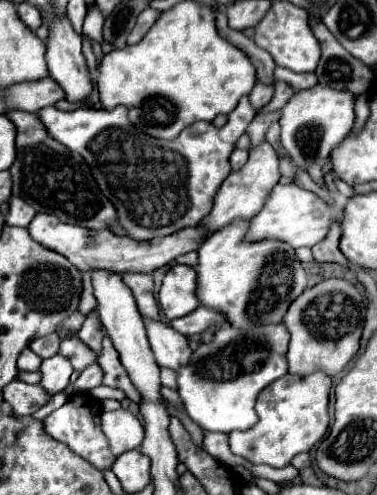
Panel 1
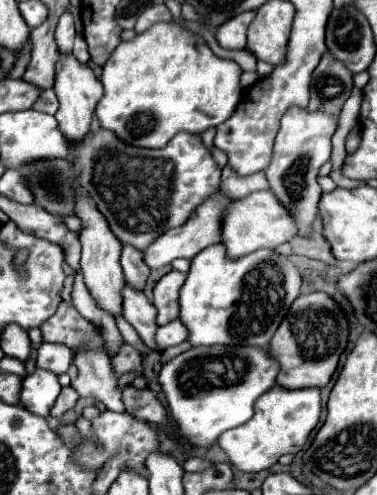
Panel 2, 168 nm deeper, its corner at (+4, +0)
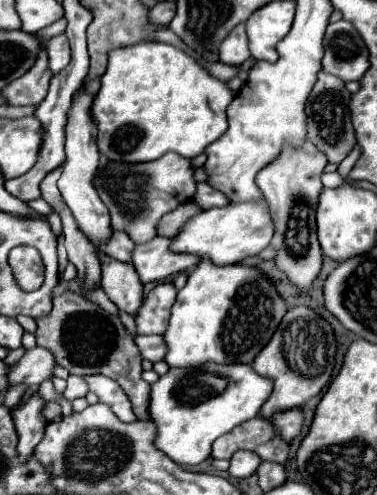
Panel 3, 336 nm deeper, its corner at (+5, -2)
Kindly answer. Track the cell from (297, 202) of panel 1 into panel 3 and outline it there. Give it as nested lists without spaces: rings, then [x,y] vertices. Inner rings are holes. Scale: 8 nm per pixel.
[[[260,200],[228,204],[224,208],[212,208],[192,216],[174,236],[170,250],[178,254],[196,254],[200,260],[208,258],[216,266],[226,266],[250,256],[258,256],[270,244],[270,240],[272,220],[268,220],[268,206]]]

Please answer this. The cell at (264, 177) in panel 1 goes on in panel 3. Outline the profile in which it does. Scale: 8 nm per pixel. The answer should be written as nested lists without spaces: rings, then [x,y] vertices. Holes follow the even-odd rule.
[[[156,236],[154,240],[146,244],[138,244],[132,252],[132,266],[136,268],[140,280],[154,282],[154,280],[166,280],[178,272],[190,270],[198,264],[196,256],[176,256],[174,252],[168,252],[168,244],[172,238]]]

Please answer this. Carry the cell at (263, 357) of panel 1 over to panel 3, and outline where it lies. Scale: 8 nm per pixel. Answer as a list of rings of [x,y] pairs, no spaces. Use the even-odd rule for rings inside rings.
[[[206,364],[204,368],[170,368],[170,372],[160,376],[150,390],[148,412],[156,424],[154,446],[162,450],[166,456],[170,456],[176,464],[196,466],[210,456],[210,446],[216,438],[230,432],[244,420],[256,418],[262,404],[268,400],[270,392],[272,392],[272,380],[256,376],[250,364]]]

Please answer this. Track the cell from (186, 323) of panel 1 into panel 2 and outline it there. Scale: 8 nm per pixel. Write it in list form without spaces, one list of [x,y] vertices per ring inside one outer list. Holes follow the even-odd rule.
[[[173,320],[173,322],[169,322],[157,330],[159,350],[169,348],[169,346],[177,346],[185,340],[187,340],[187,330],[185,330],[185,324],[181,320]]]

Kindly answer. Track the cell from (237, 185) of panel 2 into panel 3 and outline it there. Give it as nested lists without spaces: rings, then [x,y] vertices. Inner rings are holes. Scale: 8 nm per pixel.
[[[206,182],[204,184],[198,184],[198,190],[194,194],[194,202],[202,208],[202,210],[208,210],[208,208],[218,208],[218,206],[226,206],[228,204],[228,198],[214,190],[212,186],[208,186]]]

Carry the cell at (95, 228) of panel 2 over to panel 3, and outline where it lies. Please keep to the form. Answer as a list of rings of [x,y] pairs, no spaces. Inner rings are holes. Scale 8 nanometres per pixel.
[[[78,92],[74,98],[74,104],[70,106],[68,112],[68,124],[66,124],[66,164],[64,164],[64,172],[58,180],[58,188],[64,196],[64,202],[68,204],[68,208],[72,210],[80,230],[96,244],[96,248],[110,236],[110,214],[108,208],[104,208],[104,202],[100,200],[92,180],[96,176],[98,170],[98,162],[100,162],[100,154],[96,148],[96,124],[90,118],[90,104],[92,104],[94,96],[84,92]]]

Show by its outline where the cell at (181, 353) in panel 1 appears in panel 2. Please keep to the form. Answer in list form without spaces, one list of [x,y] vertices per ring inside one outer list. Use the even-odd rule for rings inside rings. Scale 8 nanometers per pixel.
[[[125,286],[123,290],[123,318],[131,322],[149,350],[159,352],[159,346],[155,342],[155,332],[159,328],[157,310],[153,304],[149,304],[143,292],[137,292],[131,286]]]

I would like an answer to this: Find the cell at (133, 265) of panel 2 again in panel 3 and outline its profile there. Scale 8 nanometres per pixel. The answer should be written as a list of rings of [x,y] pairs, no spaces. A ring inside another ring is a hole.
[[[112,230],[112,236],[108,238],[106,244],[100,246],[100,252],[102,254],[108,254],[116,260],[122,260],[122,262],[130,262],[132,258],[132,248],[134,248],[134,242],[130,240],[130,236],[126,232],[120,232],[120,230]]]

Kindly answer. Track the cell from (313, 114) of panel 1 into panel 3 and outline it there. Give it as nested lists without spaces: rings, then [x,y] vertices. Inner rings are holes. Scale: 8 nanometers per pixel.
[[[306,140],[302,148],[284,148],[280,160],[274,160],[256,176],[256,184],[264,194],[270,218],[276,228],[270,242],[276,250],[274,264],[300,292],[306,292],[312,286],[322,268],[322,250],[316,238],[316,204],[324,188],[320,176],[326,162],[326,156],[316,152],[316,148],[312,148],[312,144]]]

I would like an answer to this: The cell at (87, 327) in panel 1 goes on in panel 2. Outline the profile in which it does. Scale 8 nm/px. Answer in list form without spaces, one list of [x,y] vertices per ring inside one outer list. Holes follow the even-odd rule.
[[[81,350],[75,358],[79,376],[71,382],[79,396],[95,396],[109,410],[125,412],[121,402],[121,392],[111,370],[111,358],[103,350]]]

